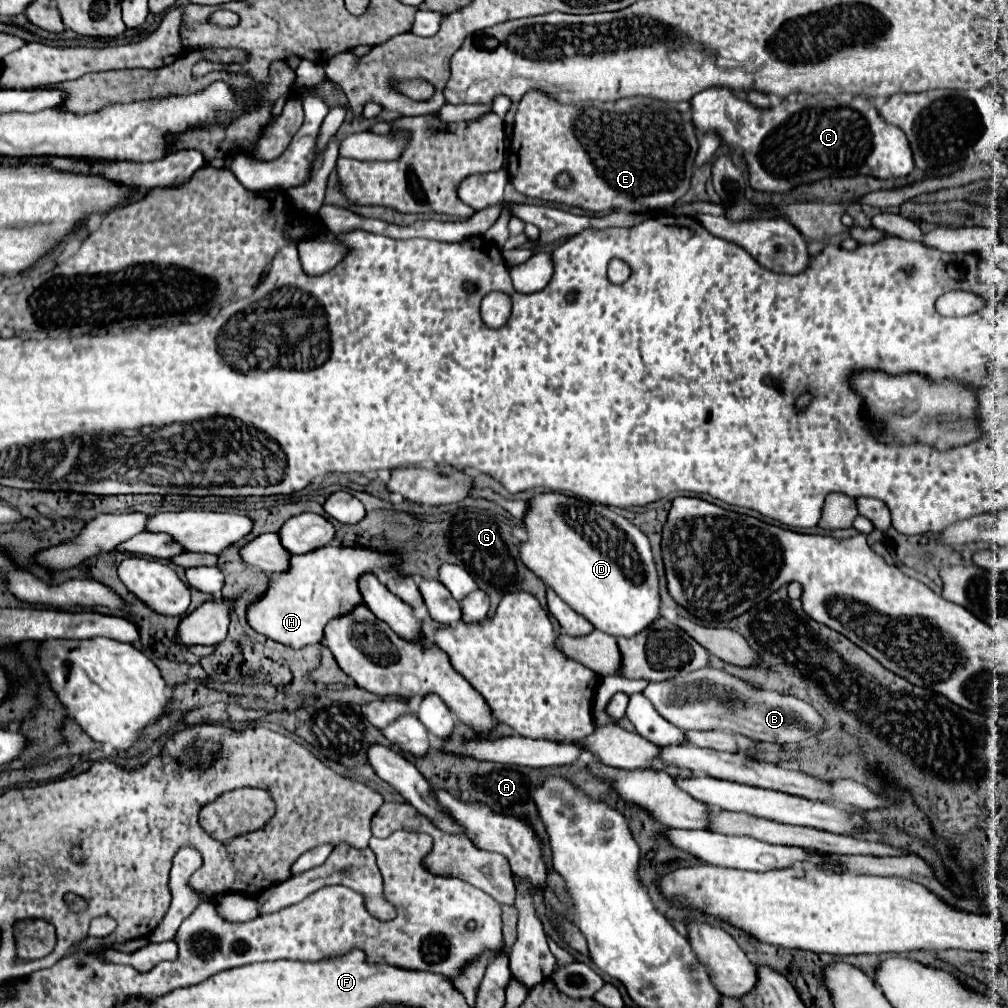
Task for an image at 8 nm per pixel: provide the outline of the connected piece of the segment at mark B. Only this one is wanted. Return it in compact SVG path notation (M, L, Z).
M712 667L688 675L678 675L676 679L650 683L642 691L642 695L650 699L654 709L666 721L684 731L720 729L744 735L752 741L776 743L780 747L786 747L786 745L804 743L806 739L820 735L824 727L820 713L802 699L780 695L776 691L764 691L740 677L728 675L726 671Z

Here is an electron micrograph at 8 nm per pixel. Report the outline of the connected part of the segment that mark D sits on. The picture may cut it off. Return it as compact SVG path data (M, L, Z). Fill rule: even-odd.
M552 491L532 497L522 521L526 541L520 543L520 561L598 631L632 637L660 617L658 573L650 543L626 517L606 505Z

